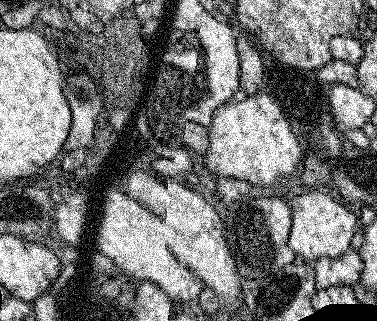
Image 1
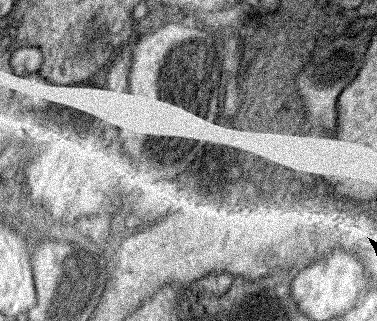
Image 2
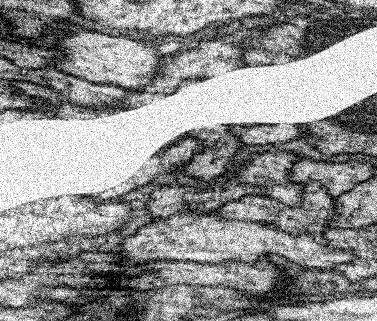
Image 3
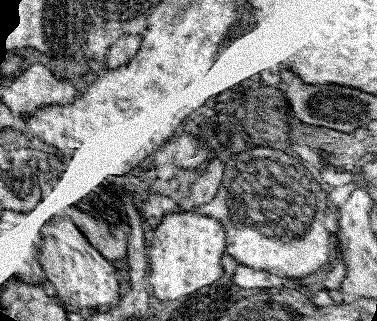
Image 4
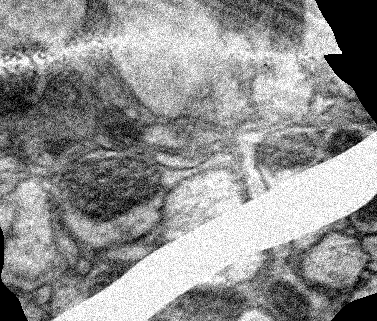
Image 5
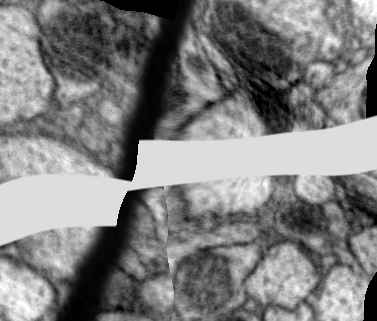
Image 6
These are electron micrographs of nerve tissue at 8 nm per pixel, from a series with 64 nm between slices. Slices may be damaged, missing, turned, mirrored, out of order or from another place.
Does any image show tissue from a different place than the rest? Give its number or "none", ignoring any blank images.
3

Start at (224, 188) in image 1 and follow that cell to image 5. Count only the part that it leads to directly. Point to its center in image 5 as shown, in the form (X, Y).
(114, 193)

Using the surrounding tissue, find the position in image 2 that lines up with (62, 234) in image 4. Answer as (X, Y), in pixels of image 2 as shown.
(18, 300)

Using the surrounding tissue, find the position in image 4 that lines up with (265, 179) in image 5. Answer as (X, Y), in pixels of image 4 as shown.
(124, 245)

